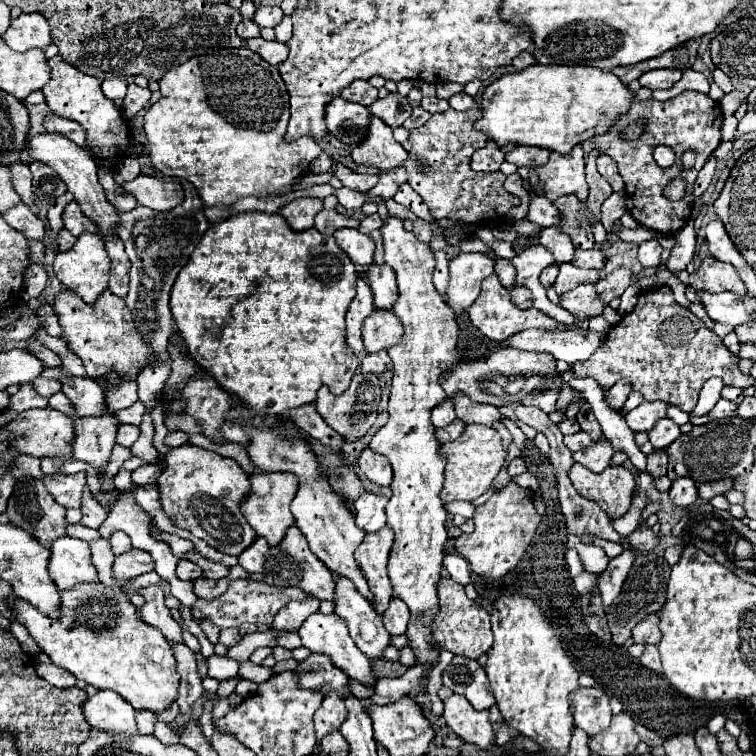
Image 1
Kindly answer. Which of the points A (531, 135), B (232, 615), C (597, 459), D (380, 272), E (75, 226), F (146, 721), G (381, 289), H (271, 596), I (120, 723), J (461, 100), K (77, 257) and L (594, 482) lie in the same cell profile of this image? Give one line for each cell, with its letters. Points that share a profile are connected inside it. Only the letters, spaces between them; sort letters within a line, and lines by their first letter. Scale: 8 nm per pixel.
A
B H
C
D G
E
F
I
J
K
L

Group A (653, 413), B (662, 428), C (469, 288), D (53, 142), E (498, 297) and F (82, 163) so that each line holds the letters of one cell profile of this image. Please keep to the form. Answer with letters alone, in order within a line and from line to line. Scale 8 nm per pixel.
A
B
C
D F
E

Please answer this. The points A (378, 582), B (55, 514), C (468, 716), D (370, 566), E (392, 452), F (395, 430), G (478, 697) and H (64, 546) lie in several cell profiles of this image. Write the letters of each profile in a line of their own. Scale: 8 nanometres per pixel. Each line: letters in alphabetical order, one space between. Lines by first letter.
A D
B
C
E F
G
H

